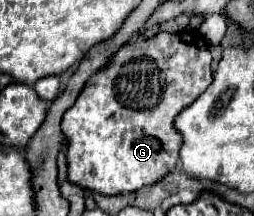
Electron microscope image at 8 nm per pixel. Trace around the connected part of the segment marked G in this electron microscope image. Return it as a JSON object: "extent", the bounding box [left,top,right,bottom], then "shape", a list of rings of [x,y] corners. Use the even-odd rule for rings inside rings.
{"extent":[62,30,210,196],"shape":[[[198,30],[178,34],[158,32],[152,38],[138,36],[126,42],[116,56],[88,82],[78,102],[66,110],[62,132],[68,138],[68,180],[104,196],[134,192],[162,180],[180,160],[182,134],[174,130],[174,118],[190,106],[210,84],[210,50]]]}

